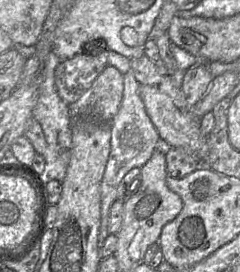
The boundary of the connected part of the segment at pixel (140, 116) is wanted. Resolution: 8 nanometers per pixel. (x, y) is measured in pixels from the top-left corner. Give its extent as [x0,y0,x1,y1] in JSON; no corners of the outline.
[98,69,160,248]

